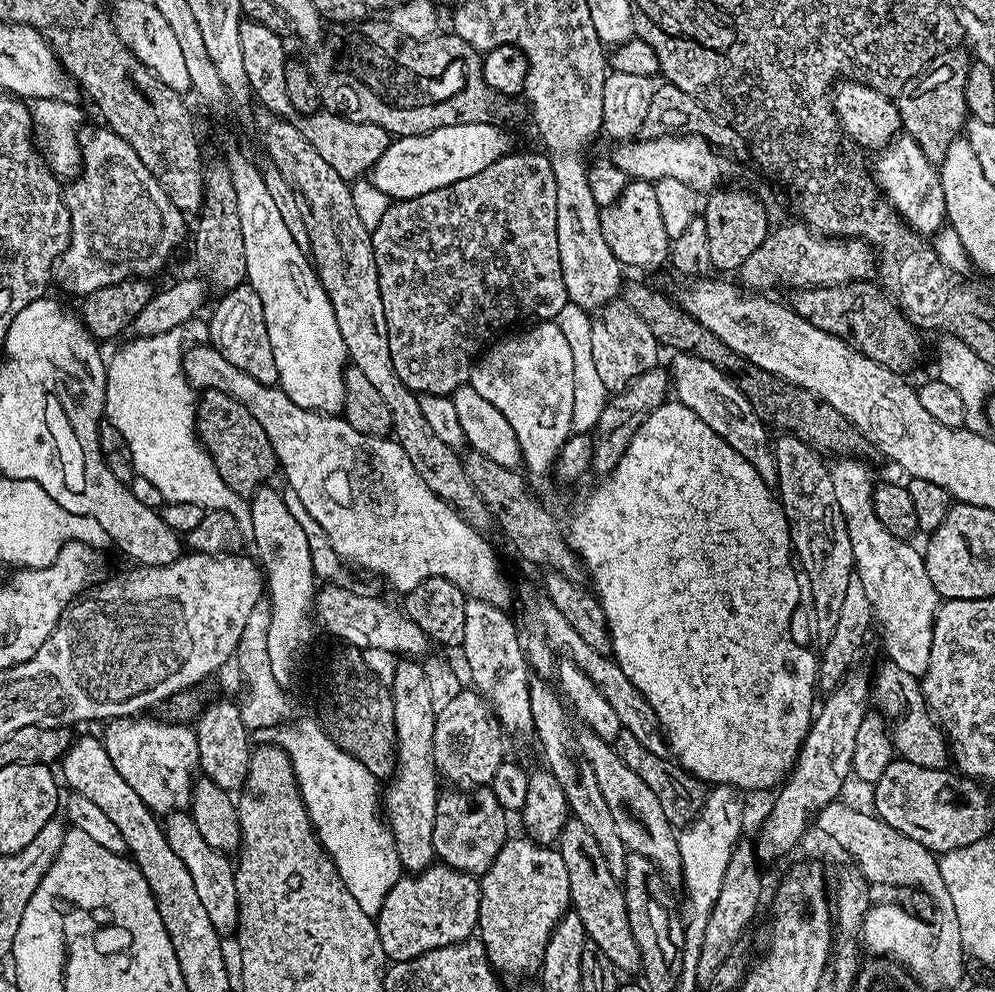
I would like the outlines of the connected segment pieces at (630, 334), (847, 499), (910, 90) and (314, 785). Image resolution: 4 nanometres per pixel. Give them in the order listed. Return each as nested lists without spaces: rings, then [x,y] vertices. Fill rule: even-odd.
[[[620,298],[599,309],[592,316],[592,337],[590,346],[594,354],[594,367],[602,378],[602,386],[610,394],[621,392],[626,385],[646,374],[651,368],[657,367],[662,348],[654,338],[650,329],[634,309]]]
[[[840,458],[831,465],[834,482],[835,497],[847,519],[850,542],[853,544],[853,558],[855,560],[855,575],[862,582],[866,590],[866,598],[874,609],[874,624],[880,627],[880,640],[884,643],[884,652],[887,659],[898,670],[906,670],[906,674],[920,678],[930,664],[930,646],[932,645],[932,627],[936,621],[936,609],[942,603],[942,597],[934,590],[930,582],[930,574],[926,574],[924,557],[921,549],[911,548],[908,540],[899,540],[882,522],[878,522],[874,511],[874,483],[872,472],[860,460]]]
[[[962,48],[944,51],[932,63],[931,68],[916,81],[908,80],[896,101],[900,122],[905,135],[918,142],[928,161],[944,159],[952,141],[959,139],[968,120],[965,86],[972,65],[969,53]]]
[[[296,716],[280,725],[254,729],[250,738],[258,746],[273,744],[280,747],[290,757],[300,796],[320,844],[334,861],[343,884],[362,906],[363,912],[374,918],[380,912],[386,894],[402,875],[393,834],[380,817],[378,778],[353,755],[342,751],[315,717]]]

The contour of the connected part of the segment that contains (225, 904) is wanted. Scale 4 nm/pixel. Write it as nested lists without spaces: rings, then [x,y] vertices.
[[[187,811],[167,813],[162,827],[170,842],[170,847],[174,849],[174,854],[178,854],[182,862],[186,862],[186,870],[190,870],[190,878],[194,878],[198,899],[206,909],[210,922],[214,922],[214,930],[221,934],[235,933],[236,925],[240,922],[240,915],[238,914],[238,890],[233,861],[225,853],[210,846],[198,834],[198,829]]]

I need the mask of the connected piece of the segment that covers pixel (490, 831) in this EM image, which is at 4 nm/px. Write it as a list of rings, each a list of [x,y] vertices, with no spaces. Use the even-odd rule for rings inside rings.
[[[488,786],[447,791],[441,791],[436,798],[436,813],[434,814],[435,859],[448,868],[479,878],[483,876],[486,870],[490,870],[494,858],[502,850],[504,841],[509,839],[508,820],[504,817],[507,816],[506,810],[498,802],[498,798],[493,794],[491,787]]]

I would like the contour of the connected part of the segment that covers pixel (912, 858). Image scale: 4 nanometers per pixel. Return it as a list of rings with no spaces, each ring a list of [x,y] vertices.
[[[838,798],[819,809],[814,817],[814,826],[833,838],[841,851],[847,851],[852,856],[850,858],[871,885],[900,886],[926,893],[934,907],[934,915],[925,925],[928,936],[936,936],[936,940],[940,940],[940,920],[948,920],[948,924],[956,928],[956,948],[964,948],[958,914],[955,913],[955,905],[951,901],[950,890],[943,881],[940,862],[935,853],[920,842],[894,830],[873,813],[845,806]]]

